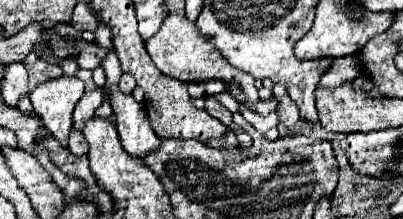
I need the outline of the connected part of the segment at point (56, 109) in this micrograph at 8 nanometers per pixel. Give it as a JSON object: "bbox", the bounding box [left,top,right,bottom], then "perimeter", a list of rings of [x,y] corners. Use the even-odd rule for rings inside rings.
{"bbox":[31,76,85,146],"perimeter":[[[61,76],[57,80],[47,80],[31,92],[31,104],[35,114],[41,118],[43,126],[67,146],[71,132],[73,108],[85,92],[85,84],[79,78]]]}

